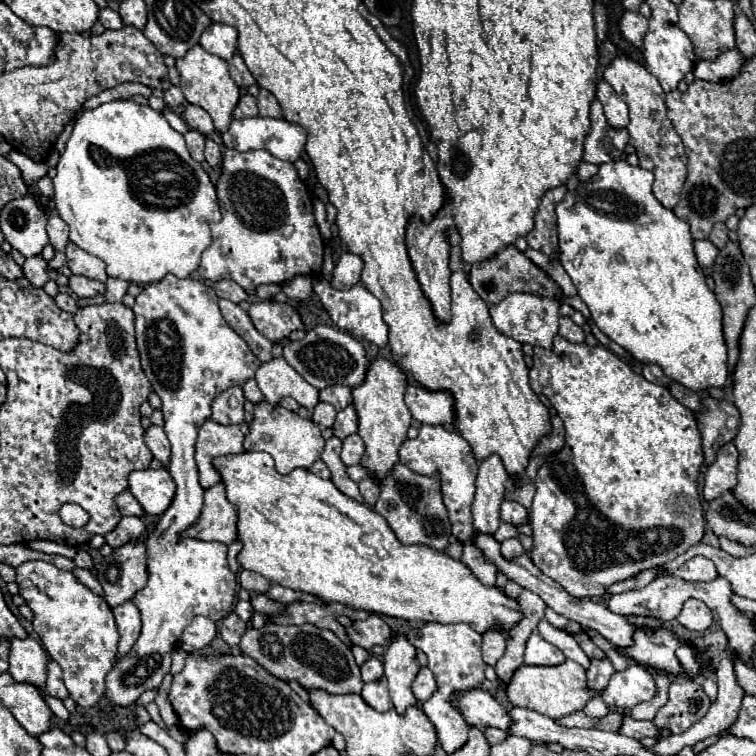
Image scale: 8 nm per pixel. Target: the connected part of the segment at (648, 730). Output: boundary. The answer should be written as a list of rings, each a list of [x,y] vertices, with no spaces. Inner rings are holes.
[[[625,716],[623,718],[623,724],[621,724],[621,734],[625,736],[631,736],[635,740],[641,740],[645,736],[651,736],[651,738],[659,738],[659,736],[669,736],[671,732],[667,728],[659,730],[655,726],[655,722],[639,722],[639,720],[633,720],[631,716]]]

